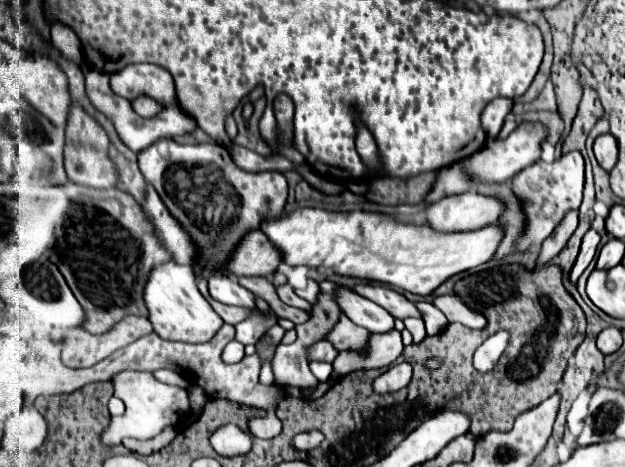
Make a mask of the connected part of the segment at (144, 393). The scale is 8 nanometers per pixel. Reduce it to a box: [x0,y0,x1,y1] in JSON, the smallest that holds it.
[102,370,192,440]

